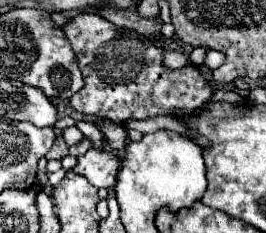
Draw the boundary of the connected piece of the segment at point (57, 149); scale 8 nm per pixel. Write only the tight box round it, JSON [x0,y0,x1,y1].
[46,137,68,161]

